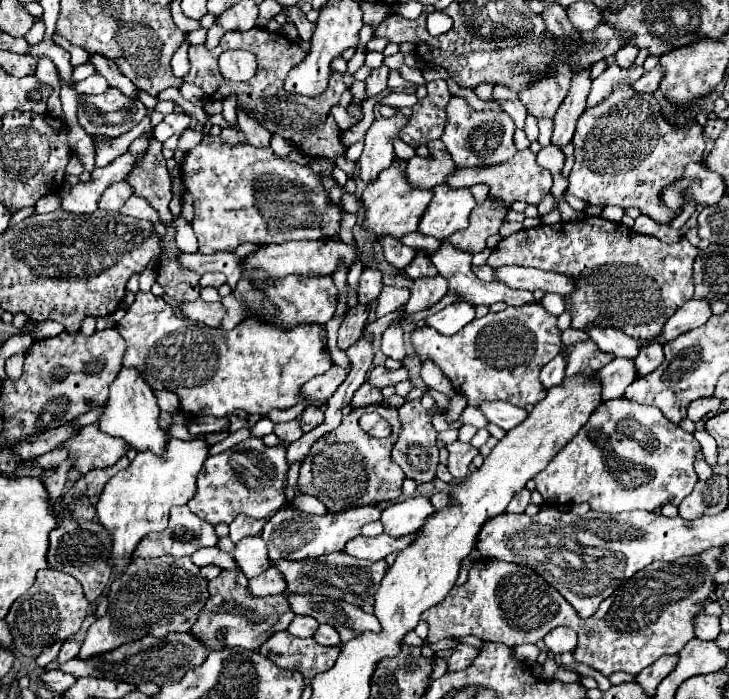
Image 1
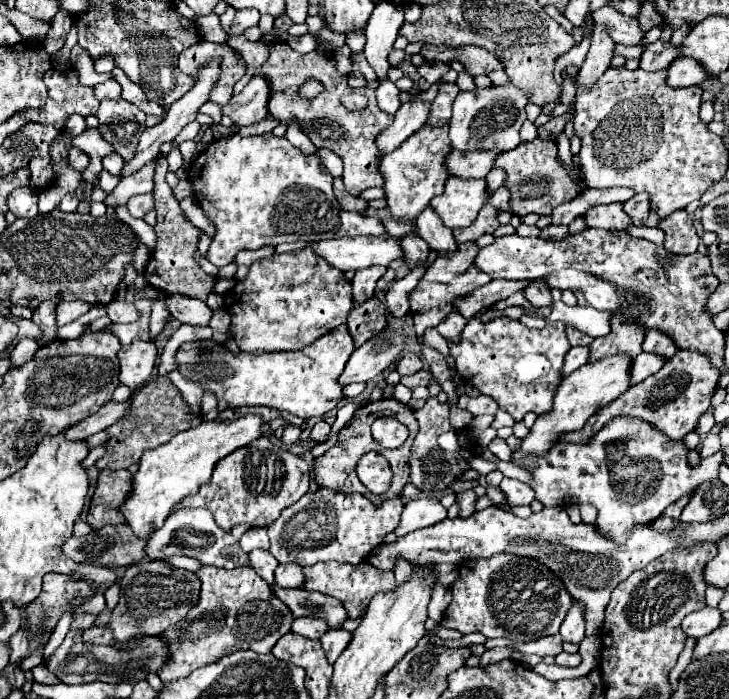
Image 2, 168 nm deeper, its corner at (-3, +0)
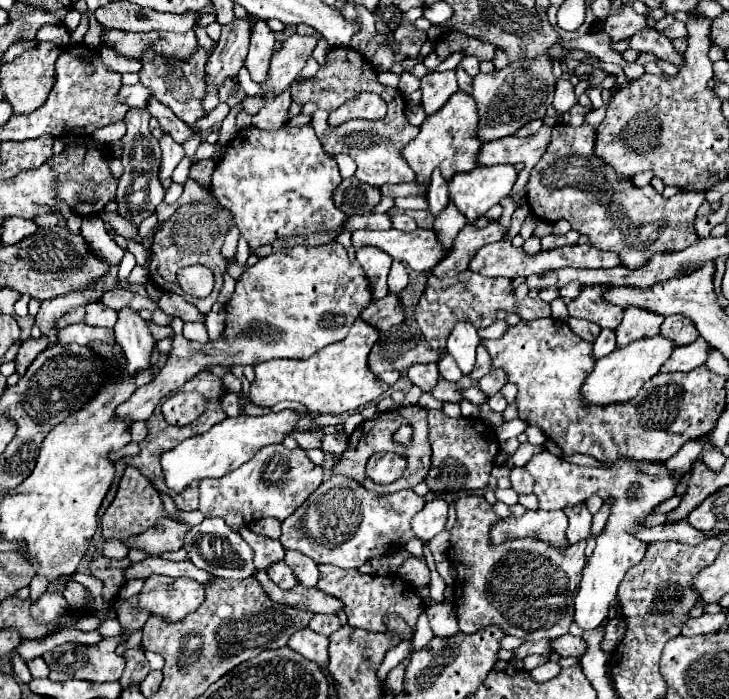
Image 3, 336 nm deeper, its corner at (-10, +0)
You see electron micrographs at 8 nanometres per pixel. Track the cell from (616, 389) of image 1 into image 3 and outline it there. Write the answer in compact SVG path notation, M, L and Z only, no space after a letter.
M698 337L690 345L676 347L676 351L668 359L668 363L664 363L660 373L672 373L672 371L688 373L688 371L704 365L708 359L708 353L710 353L710 343L704 337Z

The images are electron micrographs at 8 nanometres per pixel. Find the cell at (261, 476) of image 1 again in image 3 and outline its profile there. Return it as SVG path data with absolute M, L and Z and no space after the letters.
M268 445L260 449L248 463L226 473L220 479L200 481L200 511L206 517L224 519L234 531L264 517L284 521L292 515L322 483L322 469L316 467L306 451L288 451L284 445Z

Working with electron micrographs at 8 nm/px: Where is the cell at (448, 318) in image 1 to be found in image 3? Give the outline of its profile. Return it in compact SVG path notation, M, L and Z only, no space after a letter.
M458 323L448 337L448 353L456 359L462 375L470 375L476 361L476 347L480 337L470 323Z

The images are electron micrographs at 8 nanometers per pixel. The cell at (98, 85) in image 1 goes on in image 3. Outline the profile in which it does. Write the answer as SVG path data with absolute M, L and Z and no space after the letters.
M136 83L136 85L122 85L120 89L120 95L118 99L130 107L138 107L138 109L144 109L148 105L152 97L152 91L148 87L144 87L142 83Z

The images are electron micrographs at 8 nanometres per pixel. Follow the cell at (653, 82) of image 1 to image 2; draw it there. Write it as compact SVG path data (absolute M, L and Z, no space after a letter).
M675 59L667 69L667 85L669 87L691 87L691 85L699 85L701 81L709 79L709 75L705 75L705 71L701 71L701 65L695 59Z

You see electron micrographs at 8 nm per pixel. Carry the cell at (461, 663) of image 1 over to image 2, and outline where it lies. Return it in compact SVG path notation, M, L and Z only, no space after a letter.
M485 649L479 659L479 667L485 667L489 663L497 663L501 659L511 659L511 651L509 649Z

